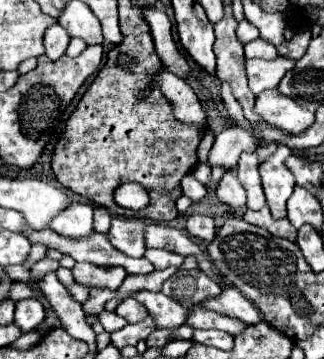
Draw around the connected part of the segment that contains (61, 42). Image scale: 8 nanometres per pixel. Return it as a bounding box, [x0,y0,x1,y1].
[43,23,69,61]

